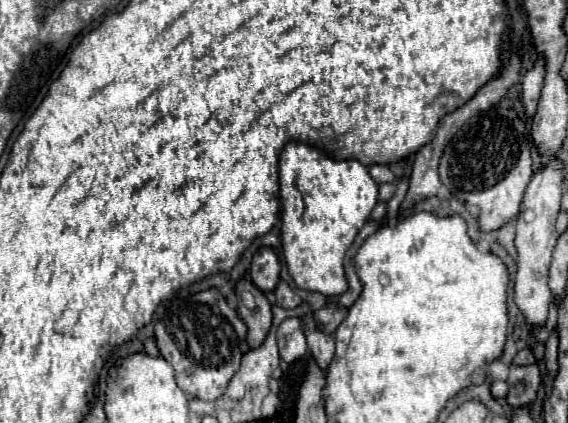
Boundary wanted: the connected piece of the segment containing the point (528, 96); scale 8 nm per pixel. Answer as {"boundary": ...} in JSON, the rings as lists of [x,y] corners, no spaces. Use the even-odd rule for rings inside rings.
{"boundary":[[[538,60],[536,66],[526,74],[524,82],[522,82],[522,104],[526,108],[526,116],[534,116],[536,114],[536,104],[540,98],[540,90],[542,90],[542,80],[544,80],[544,62]]]}

